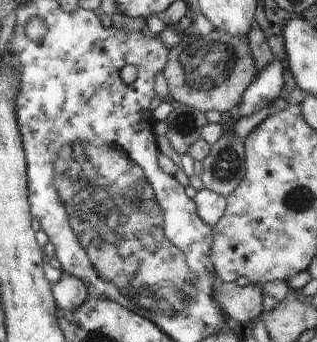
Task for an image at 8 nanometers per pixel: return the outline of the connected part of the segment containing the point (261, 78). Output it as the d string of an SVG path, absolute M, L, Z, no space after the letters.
M275 59L247 86L239 106L239 120L274 103L284 79L282 67Z

